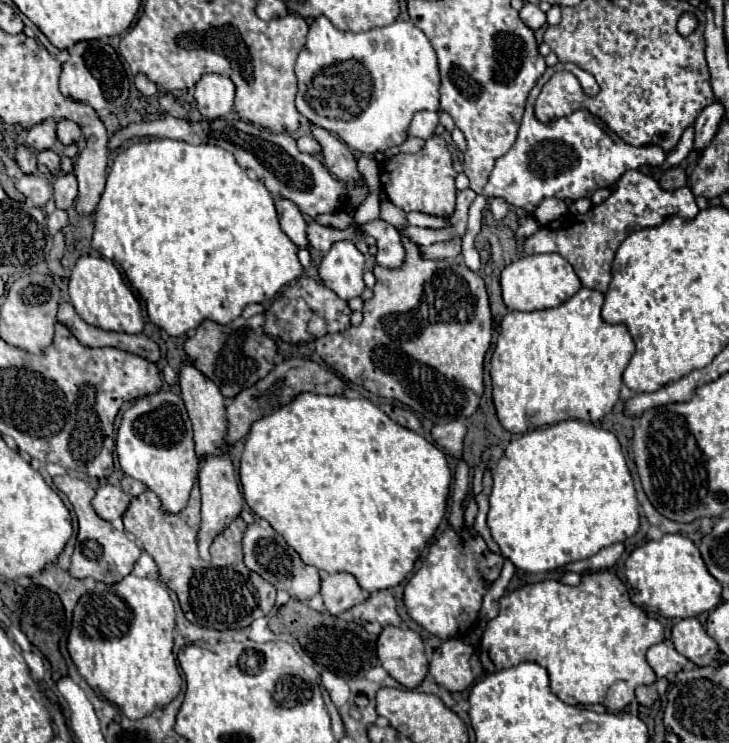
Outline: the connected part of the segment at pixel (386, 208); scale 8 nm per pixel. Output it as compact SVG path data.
M380 201L380 217L386 223L394 225L396 229L400 229L400 227L406 225L406 213L402 209L398 209L396 205L392 205L390 201Z

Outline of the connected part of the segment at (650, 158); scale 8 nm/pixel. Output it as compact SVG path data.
M558 63L554 67L548 67L546 69L548 75L542 75L538 79L538 87L534 87L528 95L516 143L506 155L502 155L496 161L494 171L484 187L484 197L488 199L502 197L508 205L524 209L526 215L532 215L532 211L536 211L536 207L546 197L558 197L570 201L592 197L596 189L614 185L626 169L640 169L642 165L660 167L666 161L666 153L660 147L656 147L655 144L634 147L625 143L616 135L608 133L608 127L600 119L590 115L586 109L580 109L574 115L562 117L550 125L542 125L535 117L534 103L544 84L556 71L560 71L560 67L562 71L572 71L574 75L578 75L578 81L582 79L580 85L584 93L588 95L598 93L598 83L594 81L594 77L588 71L580 69L578 65Z

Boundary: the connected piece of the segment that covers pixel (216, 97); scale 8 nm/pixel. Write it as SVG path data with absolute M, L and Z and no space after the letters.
M208 73L196 83L194 99L204 119L214 121L226 117L232 111L234 103L234 83L224 75Z

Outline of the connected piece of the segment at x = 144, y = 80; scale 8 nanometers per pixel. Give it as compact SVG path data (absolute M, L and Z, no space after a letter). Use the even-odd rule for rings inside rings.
M138 73L136 75L136 79L134 79L134 83L136 83L136 89L142 93L142 95L146 95L146 97L150 97L150 95L156 95L156 85L144 75L144 73Z

